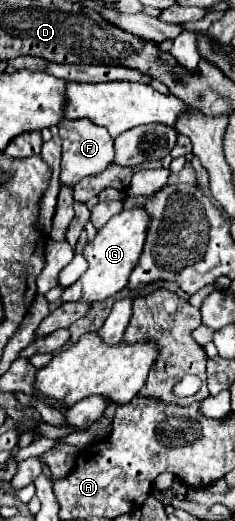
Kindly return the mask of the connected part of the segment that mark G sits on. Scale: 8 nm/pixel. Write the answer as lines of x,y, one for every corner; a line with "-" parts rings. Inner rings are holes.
134,206
130,210
122,210
120,214
110,218
106,222
106,226
102,226
102,230
98,230
96,236
86,242
86,248
82,250
82,254
88,262
88,268
78,278
78,282
64,288
60,300
62,302
88,302
88,304
92,304
92,302
106,300
106,298
114,296
116,292
120,292
126,286
128,276
142,254
148,222
150,222
148,214
138,206

